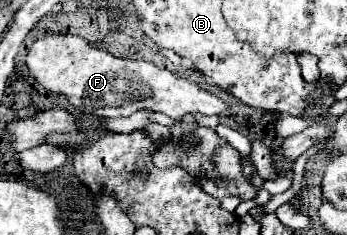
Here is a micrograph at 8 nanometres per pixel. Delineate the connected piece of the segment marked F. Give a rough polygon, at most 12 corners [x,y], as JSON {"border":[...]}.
{"border":[[75,35],[35,41],[25,65],[49,93],[99,117],[179,119],[229,109],[147,61]]}

